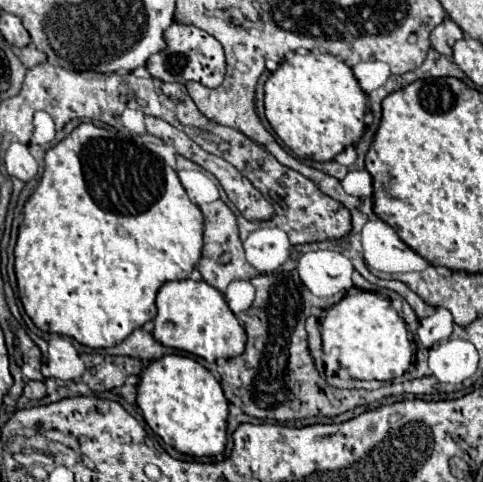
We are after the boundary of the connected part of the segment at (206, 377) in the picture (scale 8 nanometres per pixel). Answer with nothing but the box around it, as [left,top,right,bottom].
[136,354,228,456]

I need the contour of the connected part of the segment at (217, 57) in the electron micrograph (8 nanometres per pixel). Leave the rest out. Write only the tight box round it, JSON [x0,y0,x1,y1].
[146,22,226,88]

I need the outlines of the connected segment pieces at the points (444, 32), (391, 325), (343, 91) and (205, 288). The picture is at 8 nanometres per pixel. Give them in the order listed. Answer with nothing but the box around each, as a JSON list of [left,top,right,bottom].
[[430,18,464,56],[322,290,412,381],[264,52,368,162],[152,278,244,362]]

